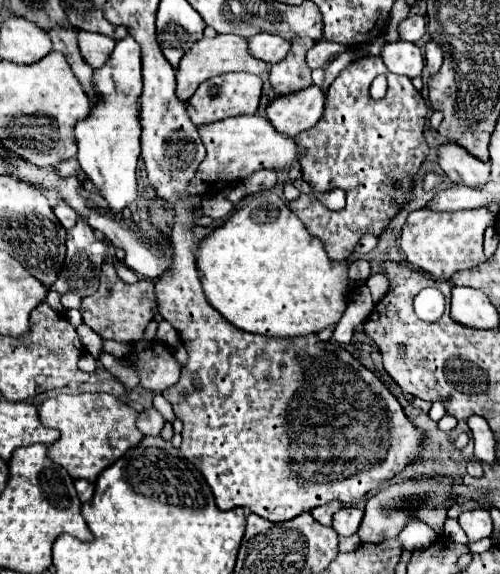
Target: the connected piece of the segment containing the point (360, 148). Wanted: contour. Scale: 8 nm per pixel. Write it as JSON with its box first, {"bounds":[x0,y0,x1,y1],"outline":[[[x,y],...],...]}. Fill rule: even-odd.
{"bounds":[289,57,429,259],"outline":[[[361,57],[331,83],[323,119],[311,127],[311,131],[295,137],[303,149],[299,157],[301,177],[311,185],[313,193],[291,201],[289,209],[303,219],[311,235],[325,243],[331,259],[347,259],[367,231],[379,237],[411,199],[411,195],[401,191],[399,181],[403,175],[415,177],[429,153],[423,135],[425,117],[427,105],[409,77],[391,73],[381,57]],[[377,75],[385,75],[389,81],[387,95],[381,101],[369,97],[369,85]],[[333,187],[347,193],[347,205],[341,211],[329,211],[315,197],[317,191],[329,191]]]}

